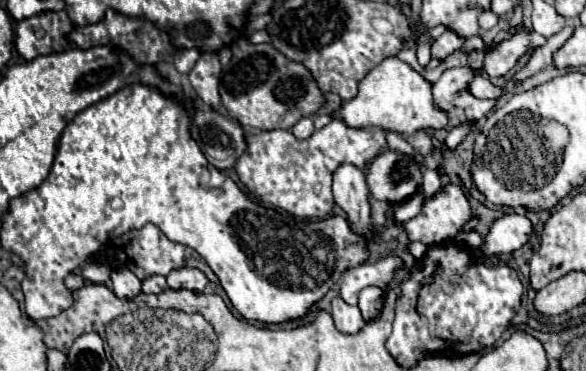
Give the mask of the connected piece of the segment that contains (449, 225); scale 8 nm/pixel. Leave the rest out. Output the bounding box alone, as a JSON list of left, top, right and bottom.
[404,183,470,245]

